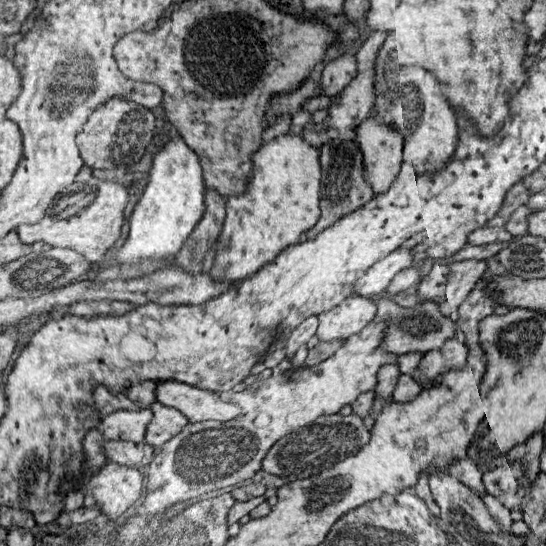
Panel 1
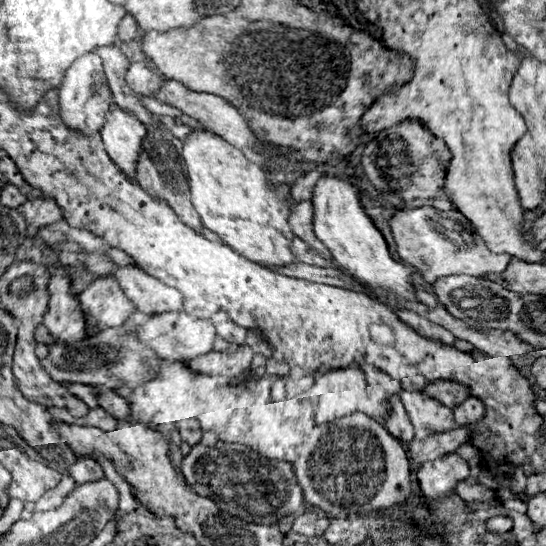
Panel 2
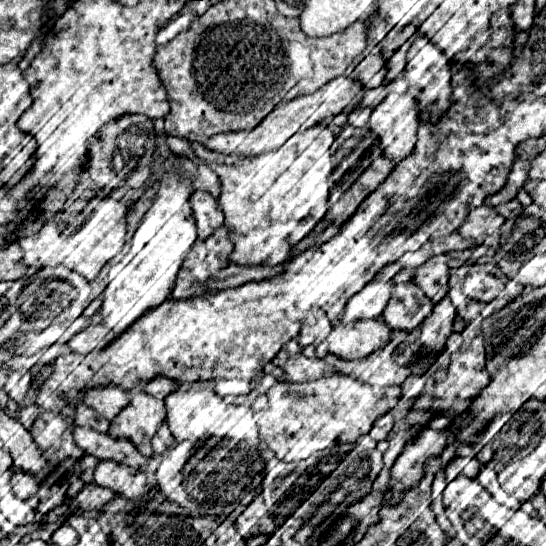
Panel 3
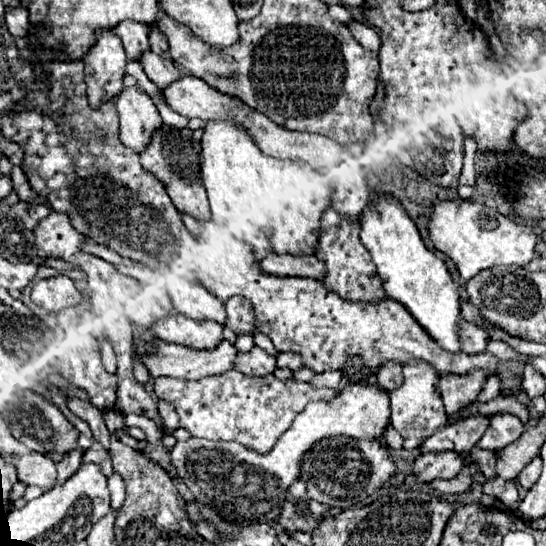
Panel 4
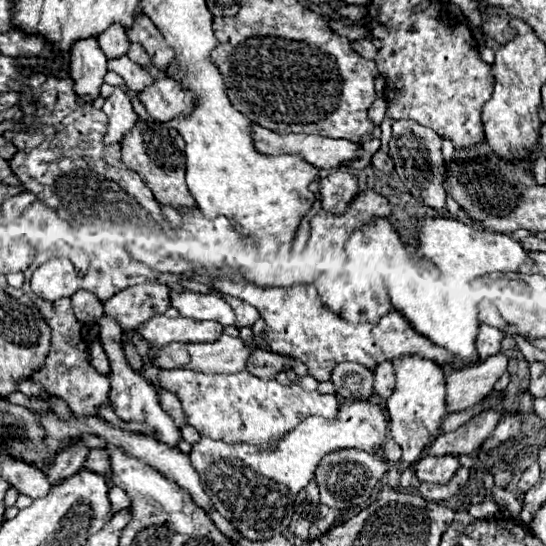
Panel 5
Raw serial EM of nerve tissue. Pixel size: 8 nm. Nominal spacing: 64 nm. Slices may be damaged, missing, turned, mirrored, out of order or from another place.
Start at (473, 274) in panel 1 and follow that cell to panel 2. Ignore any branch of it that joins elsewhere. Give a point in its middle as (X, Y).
(62, 319)

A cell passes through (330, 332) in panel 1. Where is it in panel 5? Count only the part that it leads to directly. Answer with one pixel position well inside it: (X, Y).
(162, 330)

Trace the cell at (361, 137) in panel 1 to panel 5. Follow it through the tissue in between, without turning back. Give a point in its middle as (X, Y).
(119, 107)

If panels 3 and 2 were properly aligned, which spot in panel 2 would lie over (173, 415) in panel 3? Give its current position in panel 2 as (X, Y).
(392, 398)

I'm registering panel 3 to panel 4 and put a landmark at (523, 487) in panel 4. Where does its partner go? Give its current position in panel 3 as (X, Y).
(31, 492)

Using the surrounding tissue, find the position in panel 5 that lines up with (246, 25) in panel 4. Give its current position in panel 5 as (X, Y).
(222, 29)

